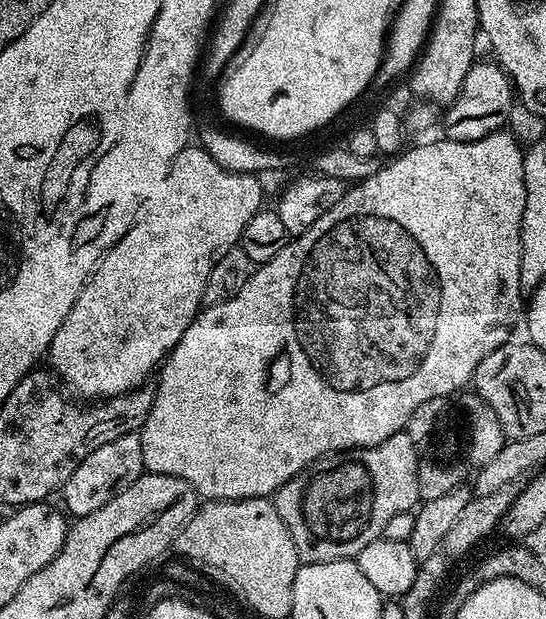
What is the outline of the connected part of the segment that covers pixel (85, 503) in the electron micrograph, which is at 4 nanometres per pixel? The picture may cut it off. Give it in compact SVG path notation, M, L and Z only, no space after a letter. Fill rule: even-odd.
M138 432L120 434L112 438L112 442L96 446L96 450L88 453L84 462L72 470L72 478L68 478L68 482L60 489L60 496L66 499L65 511L74 518L92 514L100 510L100 506L108 506L116 494L128 490L128 486L132 486L132 482L136 482L143 474L141 435Z

